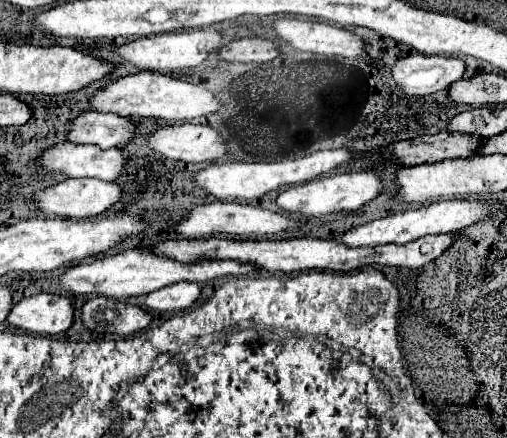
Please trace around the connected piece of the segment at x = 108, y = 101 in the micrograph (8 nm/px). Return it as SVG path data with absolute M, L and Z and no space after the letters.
M135 73L115 79L111 85L97 91L91 97L91 107L95 111L111 111L125 117L153 117L171 123L181 123L181 121L197 119L201 115L205 117L209 113L217 113L221 109L221 103L203 85L189 83L185 79L173 79L167 75L157 75L157 73Z

